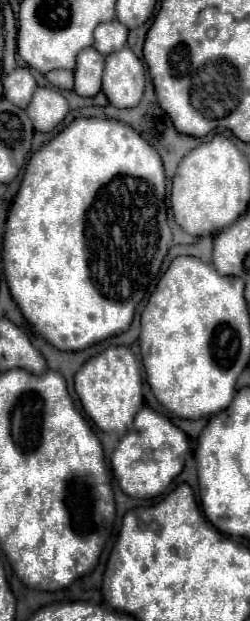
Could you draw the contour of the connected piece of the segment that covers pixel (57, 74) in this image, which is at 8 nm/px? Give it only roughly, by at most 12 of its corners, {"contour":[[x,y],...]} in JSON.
{"contour":[[57,69],[45,77],[57,89],[73,89],[73,71]]}

